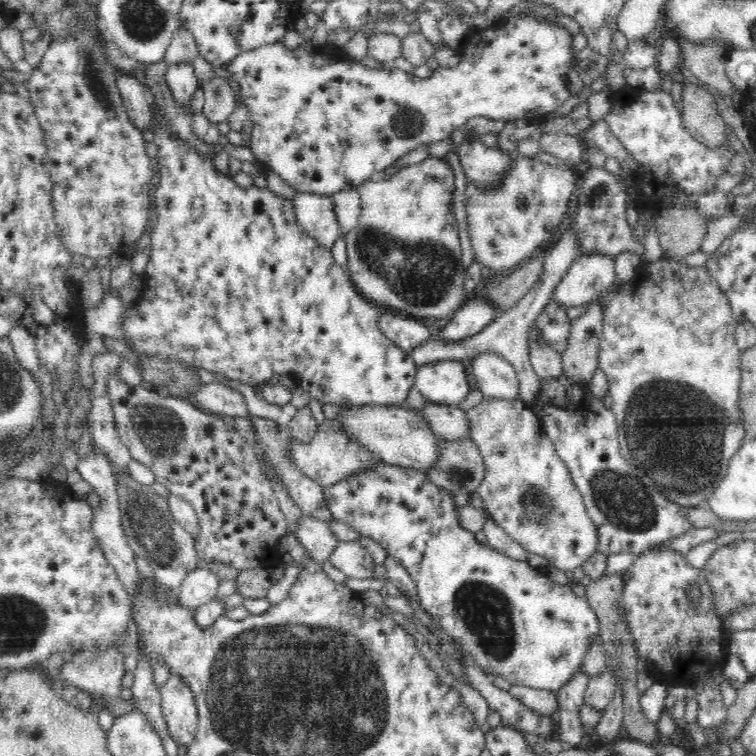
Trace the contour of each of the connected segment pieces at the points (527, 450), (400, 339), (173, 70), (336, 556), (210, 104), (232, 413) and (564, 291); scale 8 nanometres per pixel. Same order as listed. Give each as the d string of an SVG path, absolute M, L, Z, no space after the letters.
M483 398L477 406L465 413L470 423L470 438L478 447L486 467L484 480L475 490L483 502L483 509L526 552L545 557L550 564L565 571L582 567L590 556L598 552L598 531L586 513L582 495L572 482L570 471L545 433L540 417L521 398Z
M384 309L380 316L380 331L407 353L410 352L410 348L422 346L422 342L428 342L428 339L433 338L430 330L414 319L392 315Z
M190 63L170 65L165 76L174 103L182 107L190 107L194 92L200 88L193 66Z
M358 541L339 542L329 561L349 579L372 579L377 566L368 550Z
M215 76L214 80L202 87L202 92L205 104L201 113L216 125L227 122L226 120L236 108L236 96L238 96L230 83Z
M220 381L201 384L196 388L194 396L196 406L208 413L225 415L231 419L250 417L244 395Z
M598 253L582 255L571 264L564 278L558 280L550 301L556 301L565 308L587 304L613 286L616 279L615 257Z

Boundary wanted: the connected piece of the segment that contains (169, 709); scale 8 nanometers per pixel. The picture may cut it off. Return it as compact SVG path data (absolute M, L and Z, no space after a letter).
M170 674L159 691L169 735L179 746L188 748L197 731L197 706L191 688L179 676Z

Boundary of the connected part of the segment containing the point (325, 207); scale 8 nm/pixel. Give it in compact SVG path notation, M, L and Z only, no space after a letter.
M296 192L292 198L296 220L307 236L316 239L322 246L332 248L341 231L338 219L334 212L331 196Z

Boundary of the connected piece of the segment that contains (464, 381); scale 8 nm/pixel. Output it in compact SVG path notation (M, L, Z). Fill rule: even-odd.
M455 360L418 366L414 386L427 402L442 406L456 405L471 390L467 371L467 363Z

